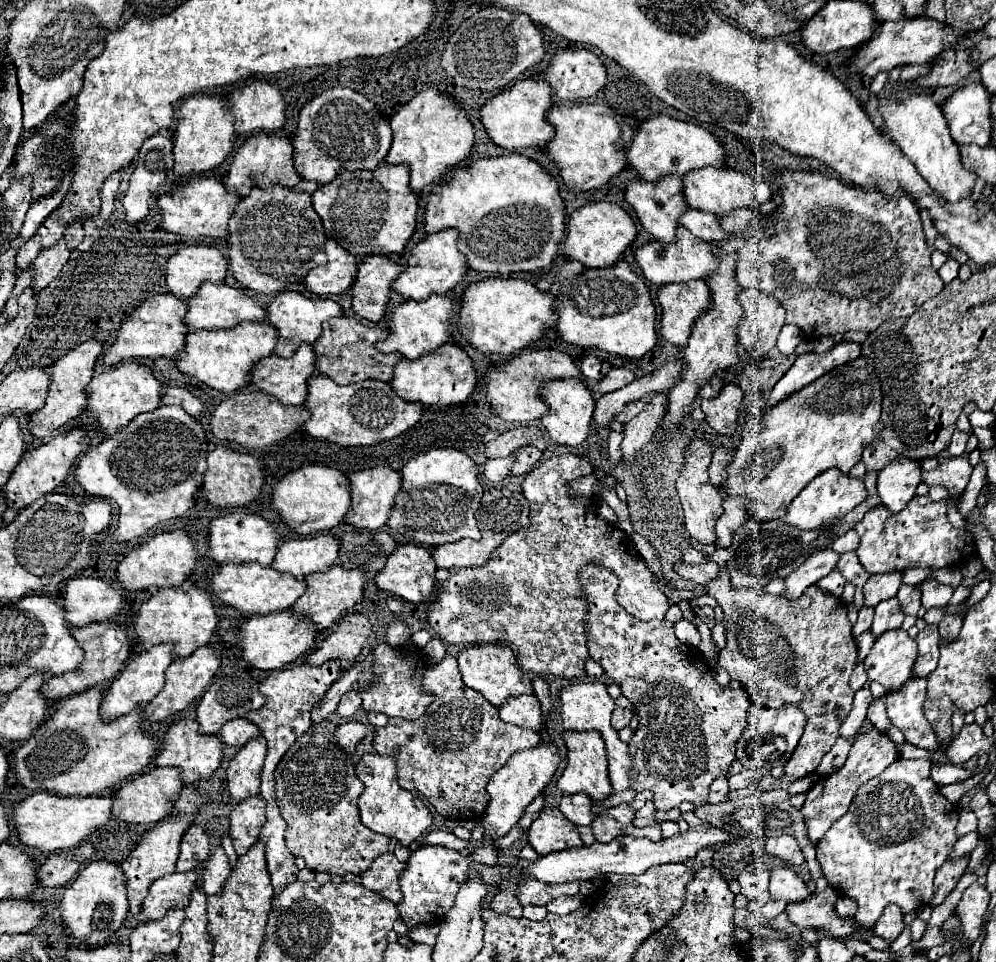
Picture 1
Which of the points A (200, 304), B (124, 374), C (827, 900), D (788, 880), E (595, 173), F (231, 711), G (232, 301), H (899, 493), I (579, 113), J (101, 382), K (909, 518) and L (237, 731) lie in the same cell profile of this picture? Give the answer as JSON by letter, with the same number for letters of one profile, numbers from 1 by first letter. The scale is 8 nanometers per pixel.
{"A":1,"B":2,"C":3,"D":4,"E":5,"F":6,"G":1,"H":7,"I":5,"J":2,"K":8,"L":9}

